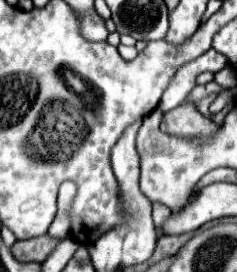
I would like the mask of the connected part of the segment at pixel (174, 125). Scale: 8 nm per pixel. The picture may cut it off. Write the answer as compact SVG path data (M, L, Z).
M182 103L180 107L164 113L162 131L178 137L208 137L216 133L218 125L204 117L192 103Z

